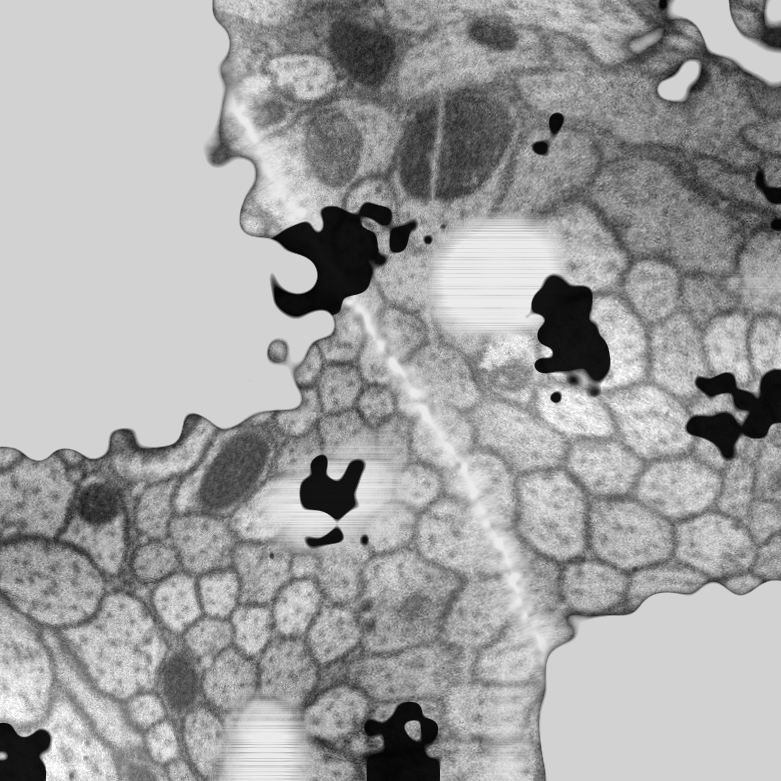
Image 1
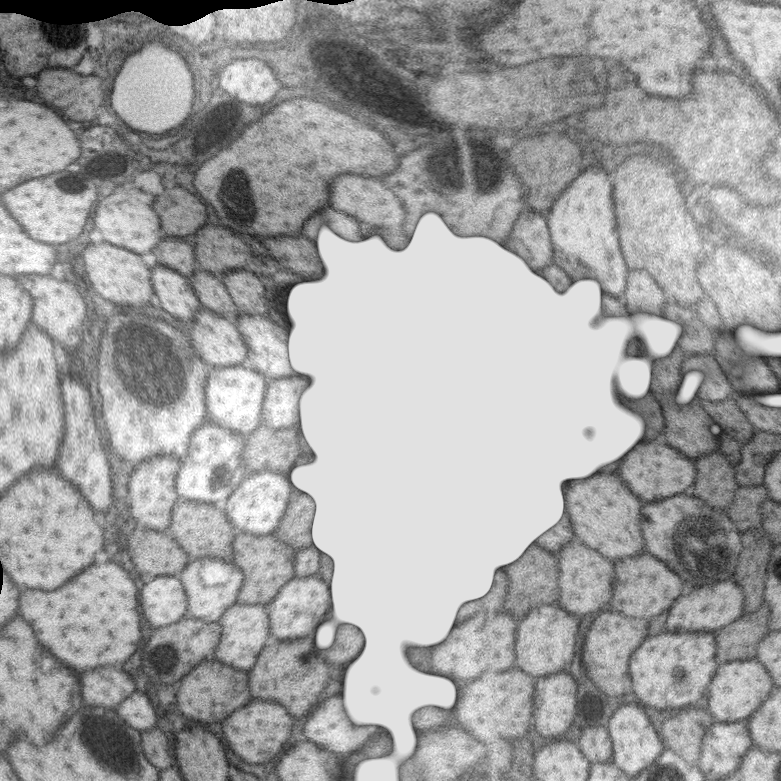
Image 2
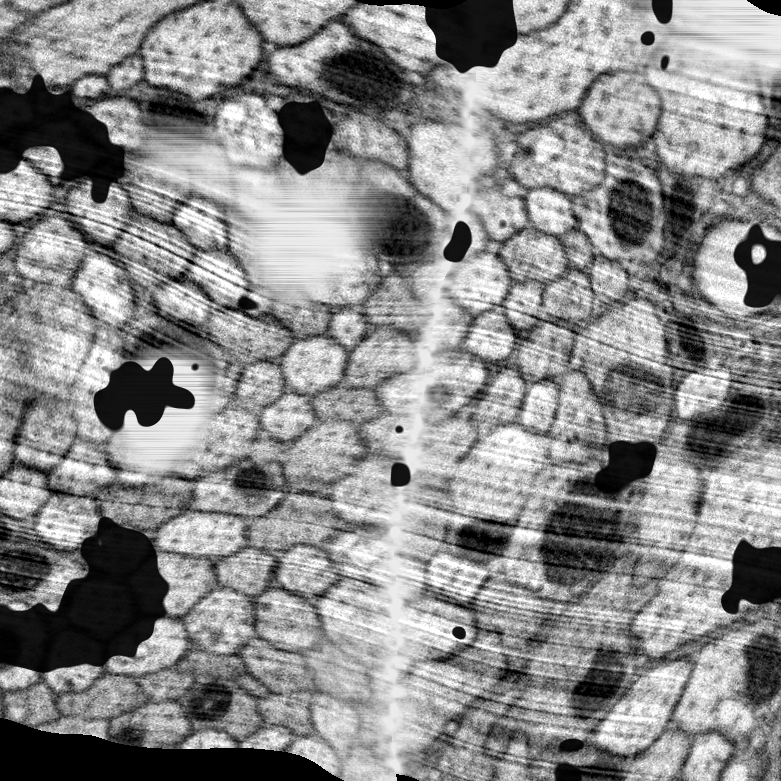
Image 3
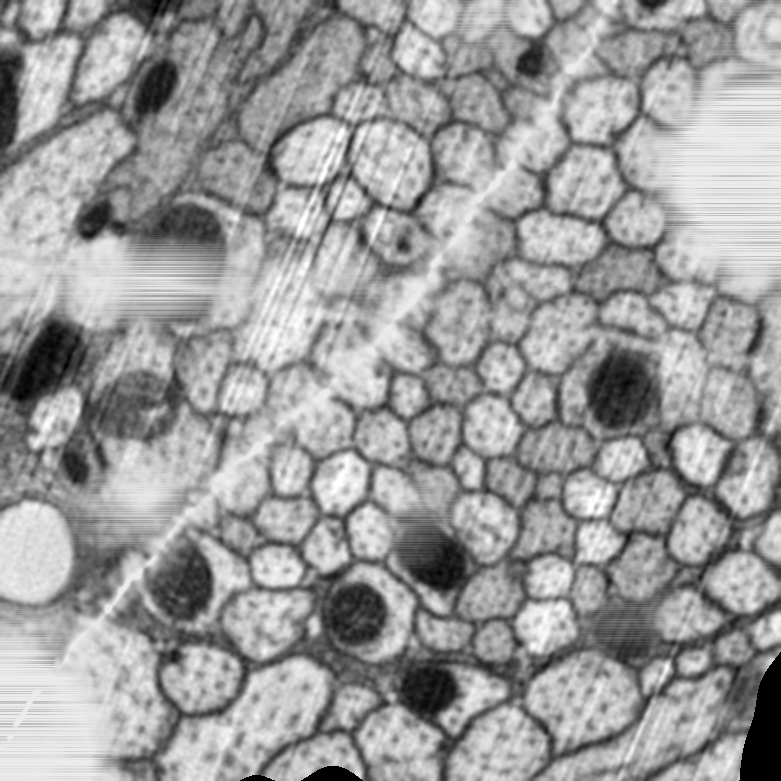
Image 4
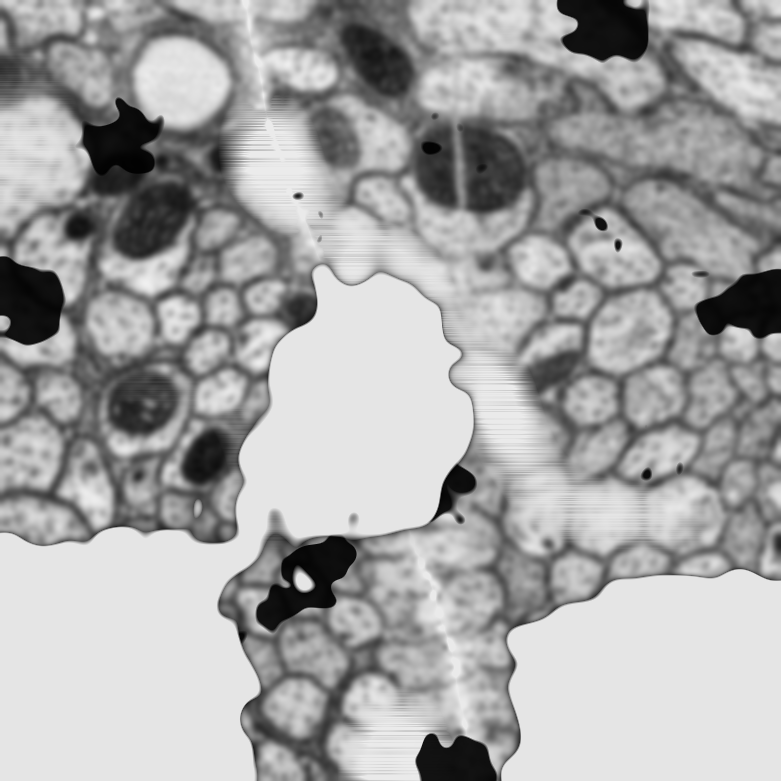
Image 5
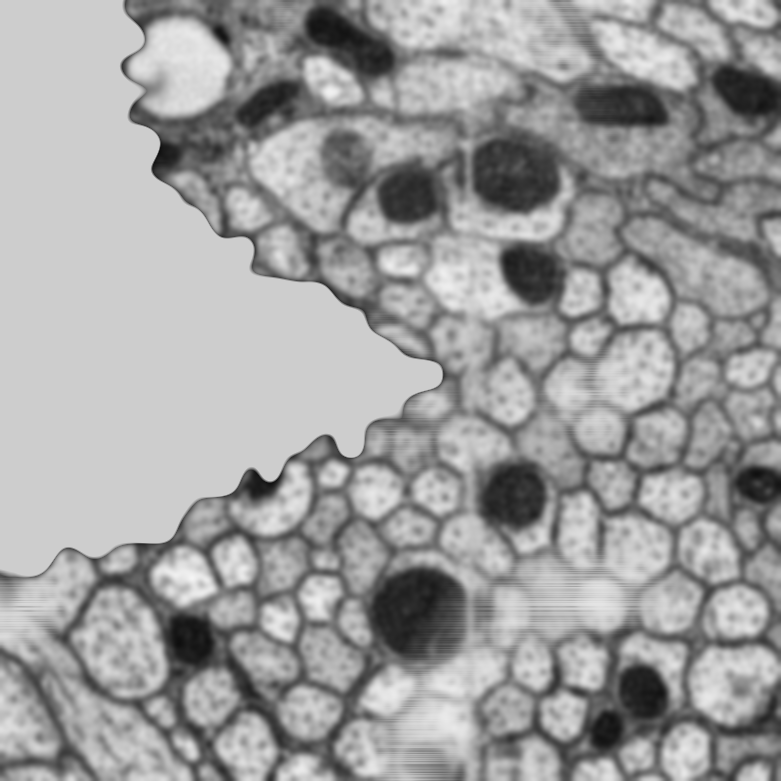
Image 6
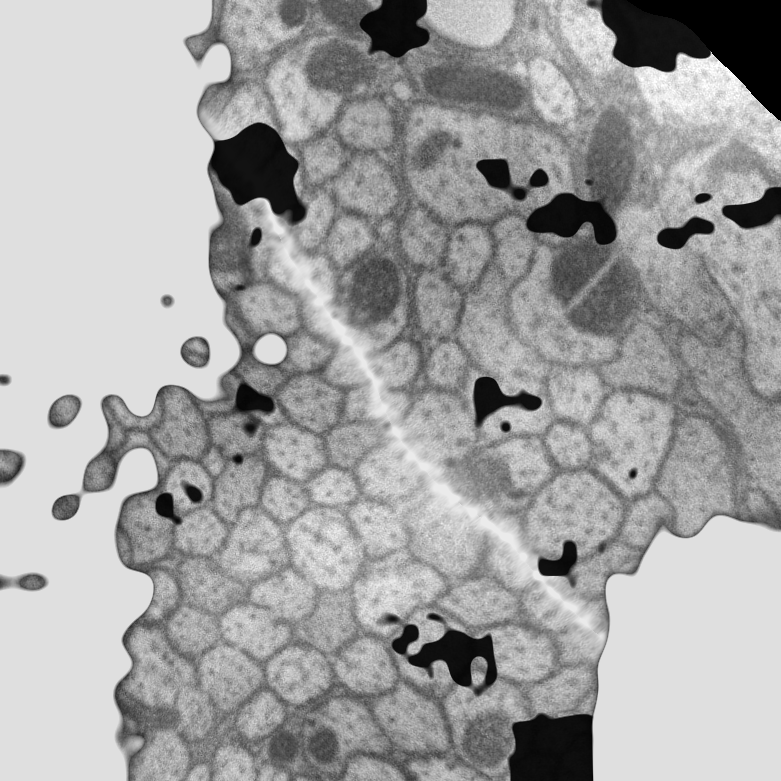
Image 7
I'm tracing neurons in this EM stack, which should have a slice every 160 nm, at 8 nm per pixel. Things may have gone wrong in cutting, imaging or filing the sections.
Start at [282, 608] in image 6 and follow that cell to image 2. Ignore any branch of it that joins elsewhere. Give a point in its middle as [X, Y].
[244, 631]

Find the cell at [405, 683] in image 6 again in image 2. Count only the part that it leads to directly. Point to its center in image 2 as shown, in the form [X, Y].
[341, 725]

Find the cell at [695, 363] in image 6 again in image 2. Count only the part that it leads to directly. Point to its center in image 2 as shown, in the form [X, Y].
[661, 368]

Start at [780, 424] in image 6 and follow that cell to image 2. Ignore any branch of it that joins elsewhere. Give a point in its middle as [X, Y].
[775, 414]

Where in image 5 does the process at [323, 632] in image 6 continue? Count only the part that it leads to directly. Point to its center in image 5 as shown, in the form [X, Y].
[306, 647]

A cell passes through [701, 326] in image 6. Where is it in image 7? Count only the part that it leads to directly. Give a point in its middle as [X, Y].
[649, 524]

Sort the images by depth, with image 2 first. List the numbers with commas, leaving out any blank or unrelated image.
2, 7, 5, 1, 4, 3, 6

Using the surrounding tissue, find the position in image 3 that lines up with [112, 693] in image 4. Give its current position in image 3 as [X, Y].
[712, 98]

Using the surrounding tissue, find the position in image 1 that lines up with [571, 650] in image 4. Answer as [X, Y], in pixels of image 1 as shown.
[163, 630]

